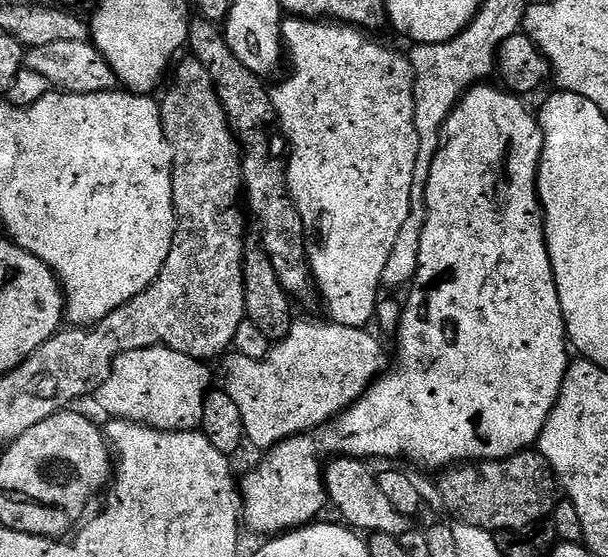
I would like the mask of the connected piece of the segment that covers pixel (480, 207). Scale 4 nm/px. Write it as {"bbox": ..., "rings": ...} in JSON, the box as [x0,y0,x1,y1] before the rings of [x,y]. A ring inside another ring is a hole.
{"bbox":[242,86,570,537],"rings":[[[503,86],[471,87],[463,99],[448,114],[444,126],[443,139],[430,165],[430,177],[426,181],[426,221],[422,229],[422,241],[418,253],[418,273],[410,284],[407,292],[408,304],[400,315],[400,328],[396,331],[396,355],[400,360],[392,372],[381,374],[364,394],[340,415],[336,415],[329,423],[315,427],[283,439],[276,446],[263,452],[264,460],[242,479],[242,519],[263,537],[275,537],[285,531],[294,531],[297,527],[307,527],[309,523],[319,520],[320,502],[325,502],[326,492],[322,478],[322,464],[337,457],[349,459],[412,459],[424,467],[440,467],[447,469],[453,465],[469,461],[487,461],[505,459],[517,455],[519,451],[527,451],[539,440],[542,429],[558,401],[558,393],[562,389],[562,381],[568,372],[570,362],[570,344],[568,330],[564,327],[562,305],[558,301],[558,289],[554,281],[554,273],[550,265],[550,253],[544,236],[544,210],[540,208],[540,194],[536,191],[536,174],[540,168],[540,154],[544,148],[544,134],[540,128],[540,120],[535,114],[528,112],[528,107],[521,96],[505,89]]]}

